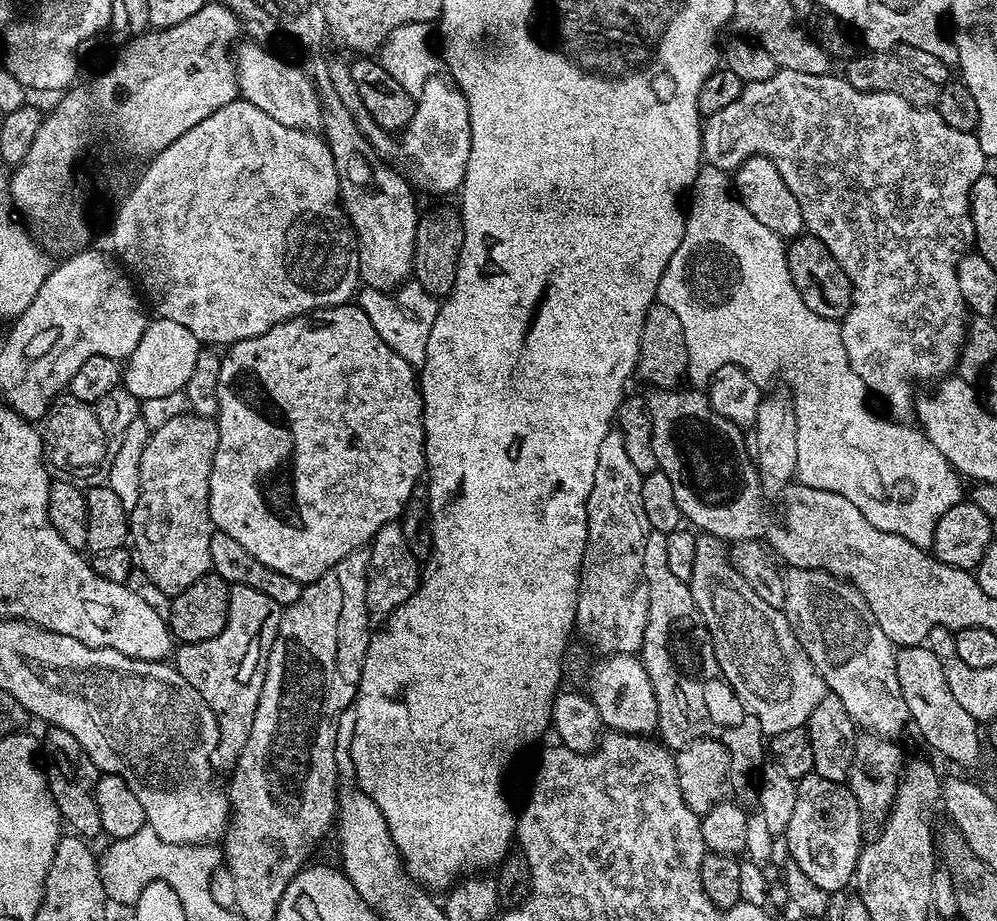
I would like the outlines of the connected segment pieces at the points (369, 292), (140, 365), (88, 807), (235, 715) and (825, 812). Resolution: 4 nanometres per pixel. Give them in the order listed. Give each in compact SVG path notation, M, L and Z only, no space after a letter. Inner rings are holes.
M415 280L405 281L399 288L389 291L363 287L358 294L358 306L370 318L370 324L379 337L415 368L423 367L425 362L426 345L430 340L430 331L439 312L439 305L439 301L422 290Z
M152 318L147 321L145 333L138 341L138 346L134 347L133 352L126 359L122 368L122 386L140 401L154 399L172 395L175 392L183 392L191 378L198 359L202 345L186 326L178 326L178 322Z
M49 727L48 733L42 736L42 748L48 751L48 764L46 760L46 775L48 777L48 789L58 806L61 817L66 821L73 833L83 836L85 840L92 842L94 838L103 833L102 817L98 814L98 802L96 801L96 783L102 775L100 769L90 762L90 754L82 750L82 742L74 738L61 728Z
M234 584L229 594L228 621L222 632L209 641L181 643L175 649L174 666L202 694L206 706L210 706L220 731L218 752L228 762L235 761L250 738L254 710L258 710L268 655L280 629L281 615L282 605L274 602L274 598L266 598L259 590L250 590L250 586Z
M815 774L798 780L794 798L794 814L786 833L791 863L802 866L817 886L830 894L840 892L853 883L860 857L860 807L852 791L844 784L830 782Z

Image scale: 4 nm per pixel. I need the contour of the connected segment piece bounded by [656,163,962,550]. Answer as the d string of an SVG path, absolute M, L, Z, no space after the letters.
M705 163L692 183L691 196L692 205L686 208L682 242L678 242L678 250L674 250L674 258L670 258L656 291L656 300L670 306L670 310L678 314L678 322L682 322L688 364L700 364L700 360L736 364L761 386L767 386L772 376L781 372L792 387L790 403L796 412L798 460L795 479L811 488L830 490L842 494L842 498L850 498L850 502L866 514L866 522L871 522L878 530L898 534L919 548L931 549L936 520L942 518L950 506L961 503L960 473L938 454L923 431L907 428L904 425L907 423L872 412L868 405L868 388L862 378L854 374L850 358L846 358L840 324L822 319L802 302L790 278L785 241L774 234L774 230L762 226L762 222L758 222L758 218L754 218L733 195L729 173Z

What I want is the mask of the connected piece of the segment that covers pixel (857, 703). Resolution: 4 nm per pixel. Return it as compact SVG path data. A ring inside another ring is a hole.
M791 567L785 575L785 611L793 618L794 627L800 644L804 648L804 653L810 658L811 664L818 670L820 676L824 680L825 687L835 696L842 699L842 704L850 714L851 718L863 731L878 733L879 736L894 738L902 730L902 724L909 721L908 706L905 702L905 696L901 683L898 682L897 664L896 664L896 648L892 640L887 638L882 631L882 626L878 625L878 620L874 617L873 610L866 604L866 600L861 592L851 584L851 581L843 577L834 576L828 571L820 568L793 568Z

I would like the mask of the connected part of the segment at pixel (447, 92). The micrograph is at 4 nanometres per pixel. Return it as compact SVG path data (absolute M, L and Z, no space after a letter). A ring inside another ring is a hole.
M433 78L422 86L416 100L416 109L412 115L412 120L408 127L403 129L402 152L412 159L412 168L416 171L416 176L420 179L420 184L424 188L429 188L432 192L452 192L464 183L466 174L466 162L470 158L470 114L468 113L468 103L460 89L447 79Z

